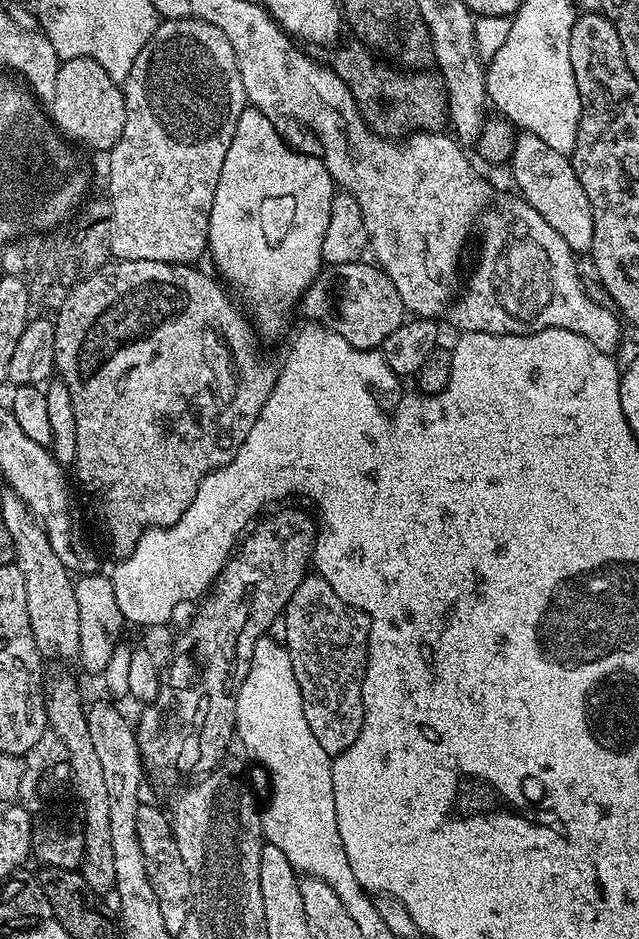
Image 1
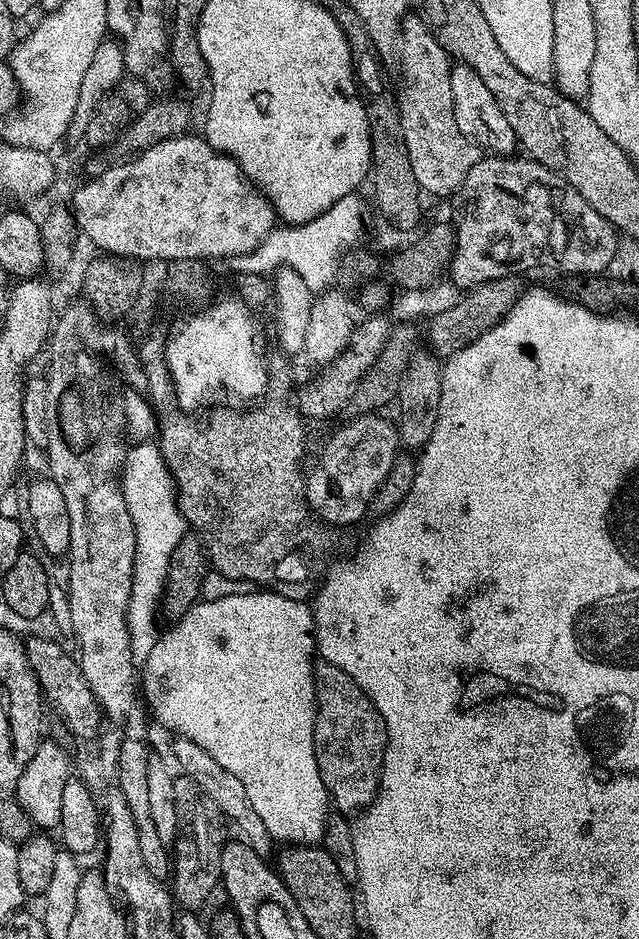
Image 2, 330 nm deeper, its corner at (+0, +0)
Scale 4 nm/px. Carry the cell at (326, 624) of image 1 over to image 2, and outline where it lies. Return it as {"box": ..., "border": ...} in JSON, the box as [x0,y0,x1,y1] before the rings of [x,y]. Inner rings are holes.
{"box":[314,660,388,814],"border":[[[320,660],[315,665],[316,677],[316,721],[314,722],[314,754],[318,762],[318,770],[322,782],[326,786],[329,797],[334,801],[334,808],[340,814],[356,814],[376,795],[376,787],[380,784],[380,767],[384,761],[384,751],[388,735],[382,714],[374,706],[374,702],[356,685],[338,666]]]}

